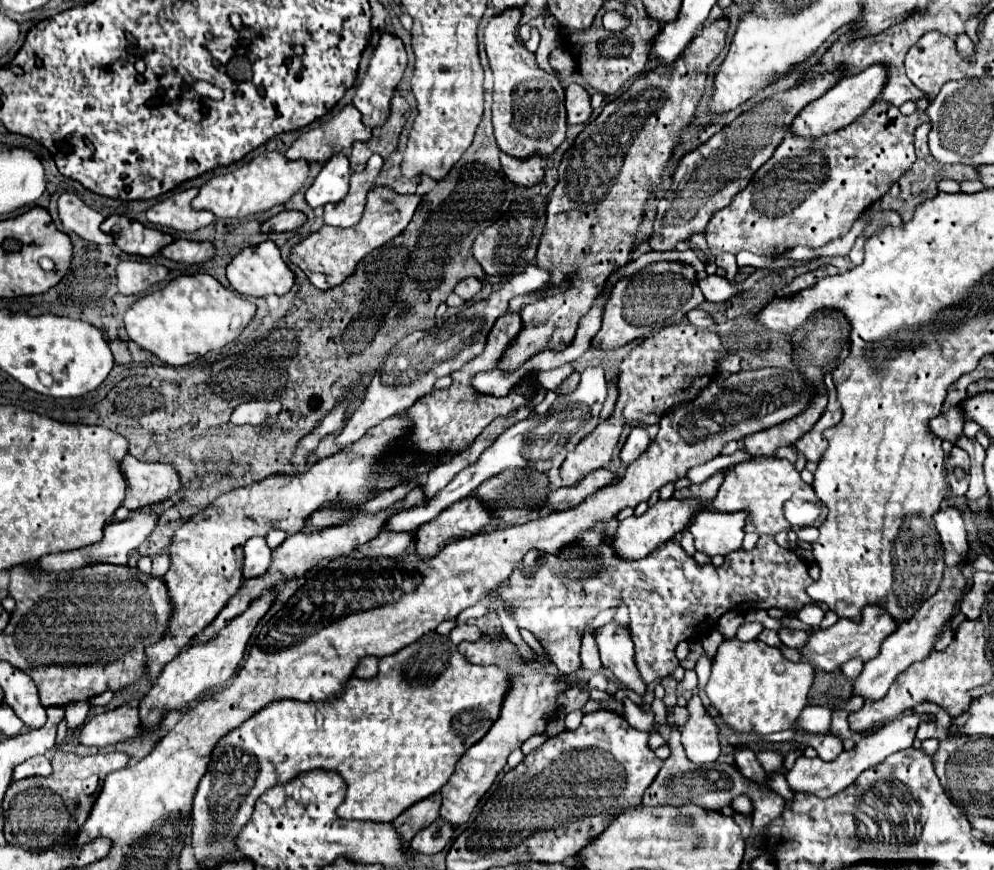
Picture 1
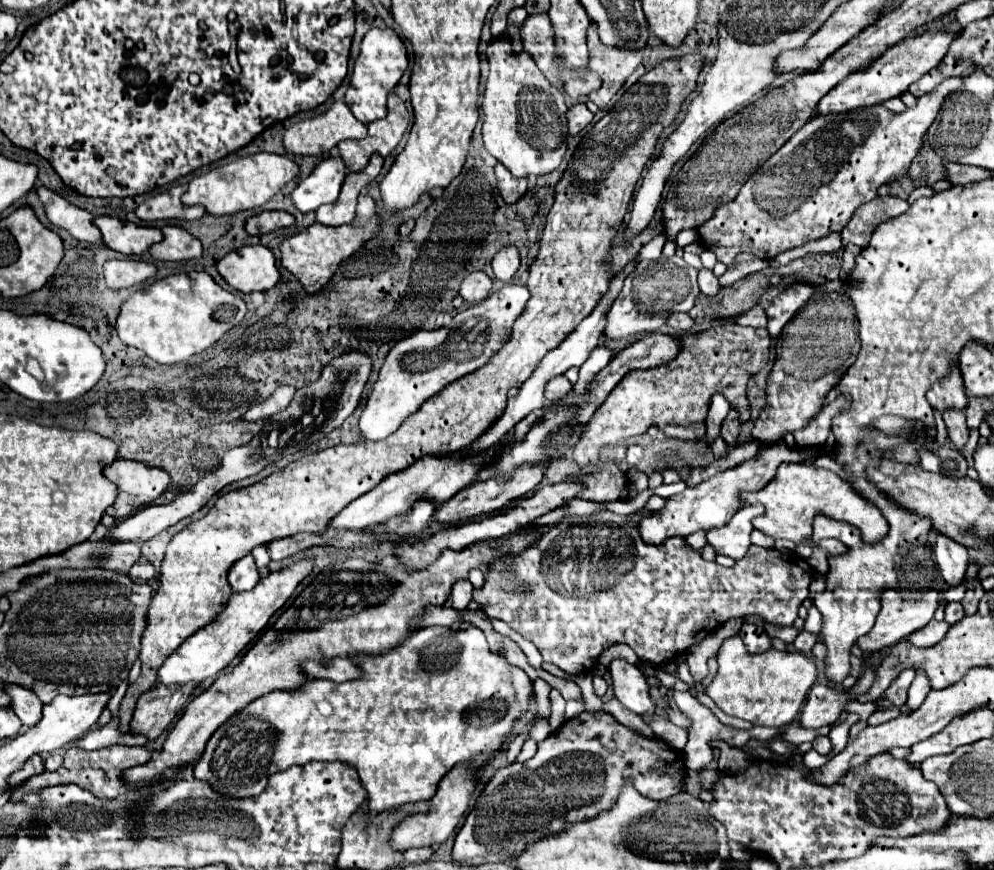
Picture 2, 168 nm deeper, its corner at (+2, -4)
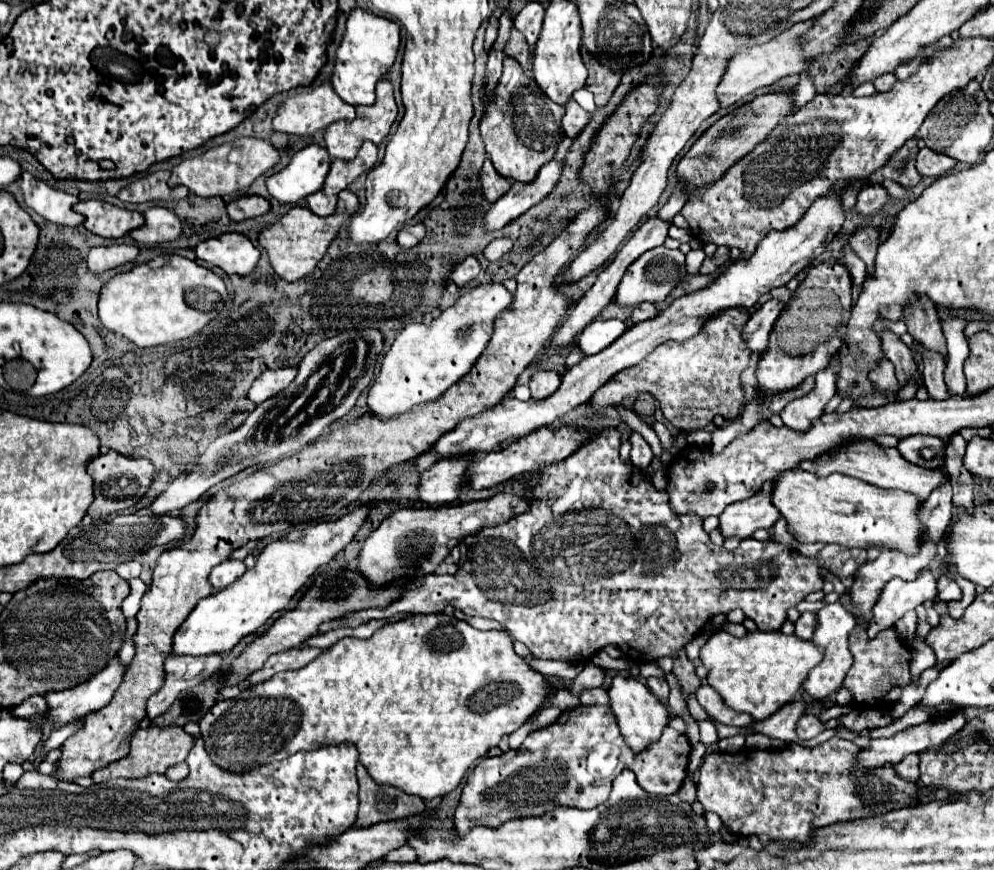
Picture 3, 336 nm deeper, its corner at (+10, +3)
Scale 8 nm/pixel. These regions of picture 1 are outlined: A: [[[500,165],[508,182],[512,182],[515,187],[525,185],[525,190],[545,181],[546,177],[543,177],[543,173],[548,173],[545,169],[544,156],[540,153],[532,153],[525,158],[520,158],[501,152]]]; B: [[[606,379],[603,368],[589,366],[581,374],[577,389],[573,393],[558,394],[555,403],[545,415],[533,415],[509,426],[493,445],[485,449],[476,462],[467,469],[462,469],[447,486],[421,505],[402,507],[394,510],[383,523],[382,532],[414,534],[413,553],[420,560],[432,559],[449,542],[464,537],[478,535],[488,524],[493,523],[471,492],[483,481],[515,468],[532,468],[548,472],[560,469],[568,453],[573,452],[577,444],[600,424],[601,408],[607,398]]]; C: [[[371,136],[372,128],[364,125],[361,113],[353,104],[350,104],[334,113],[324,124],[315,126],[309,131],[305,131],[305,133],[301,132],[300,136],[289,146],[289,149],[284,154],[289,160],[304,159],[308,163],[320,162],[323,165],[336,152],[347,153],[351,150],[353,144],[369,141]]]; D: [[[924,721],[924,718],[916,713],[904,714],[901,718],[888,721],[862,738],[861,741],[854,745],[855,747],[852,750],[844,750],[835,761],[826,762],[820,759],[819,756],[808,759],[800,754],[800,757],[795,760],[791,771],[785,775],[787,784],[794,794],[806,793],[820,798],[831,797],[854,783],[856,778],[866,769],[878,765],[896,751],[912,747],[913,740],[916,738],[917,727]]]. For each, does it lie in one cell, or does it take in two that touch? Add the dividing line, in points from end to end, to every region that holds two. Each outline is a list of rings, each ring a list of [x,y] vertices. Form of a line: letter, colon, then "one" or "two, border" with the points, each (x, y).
A: one
B: two, border (470, 494), (449, 505), (433, 520), (423, 523), (413, 533)
C: one
D: one

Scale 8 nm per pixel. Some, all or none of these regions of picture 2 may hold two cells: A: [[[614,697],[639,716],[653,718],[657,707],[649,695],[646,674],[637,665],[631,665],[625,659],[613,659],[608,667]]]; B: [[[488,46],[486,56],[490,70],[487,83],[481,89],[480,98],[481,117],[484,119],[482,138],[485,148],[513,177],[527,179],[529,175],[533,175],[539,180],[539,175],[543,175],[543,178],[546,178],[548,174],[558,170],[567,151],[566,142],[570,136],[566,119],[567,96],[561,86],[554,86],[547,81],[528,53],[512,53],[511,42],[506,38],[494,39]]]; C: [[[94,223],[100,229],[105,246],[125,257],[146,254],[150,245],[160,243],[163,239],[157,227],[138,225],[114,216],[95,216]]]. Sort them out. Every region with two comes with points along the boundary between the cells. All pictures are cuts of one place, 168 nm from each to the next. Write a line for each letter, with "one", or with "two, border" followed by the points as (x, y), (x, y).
A: one
B: one
C: one

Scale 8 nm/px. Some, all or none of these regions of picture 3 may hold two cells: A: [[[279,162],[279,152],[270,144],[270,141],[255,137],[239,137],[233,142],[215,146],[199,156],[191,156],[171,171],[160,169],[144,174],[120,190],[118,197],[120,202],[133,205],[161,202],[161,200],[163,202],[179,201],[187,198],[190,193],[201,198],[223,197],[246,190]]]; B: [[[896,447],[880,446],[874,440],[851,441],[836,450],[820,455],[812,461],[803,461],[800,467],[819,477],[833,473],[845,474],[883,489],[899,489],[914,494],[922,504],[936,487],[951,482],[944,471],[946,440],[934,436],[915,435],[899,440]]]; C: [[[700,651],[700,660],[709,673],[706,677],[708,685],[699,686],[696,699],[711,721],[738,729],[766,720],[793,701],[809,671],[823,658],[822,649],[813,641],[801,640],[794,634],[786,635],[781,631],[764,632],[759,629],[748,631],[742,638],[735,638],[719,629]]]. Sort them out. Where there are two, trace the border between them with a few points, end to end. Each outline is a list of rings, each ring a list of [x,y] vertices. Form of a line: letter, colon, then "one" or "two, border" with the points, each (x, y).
A: two, border (170, 171), (166, 182), (170, 186), (184, 185), (190, 192)
B: two, border (897, 447), (899, 453), (911, 463), (922, 467), (943, 469)
C: two, border (707, 685), (729, 707), (748, 713), (754, 721)

